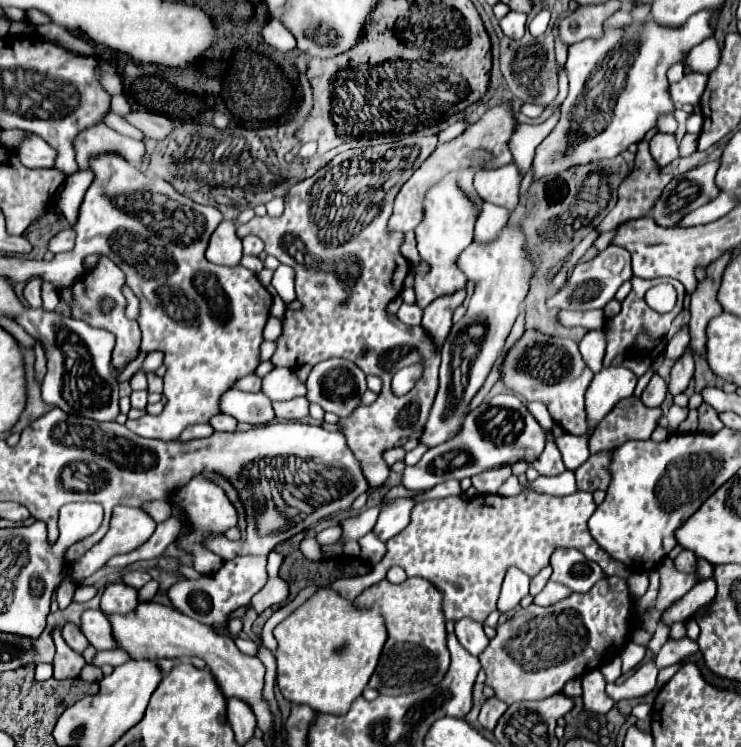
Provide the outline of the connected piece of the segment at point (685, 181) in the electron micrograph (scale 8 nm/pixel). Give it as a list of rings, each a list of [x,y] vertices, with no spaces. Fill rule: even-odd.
[[[710,161],[674,177],[652,207],[654,221],[660,227],[678,227],[688,213],[714,201],[718,197],[714,187],[716,171],[718,161]]]

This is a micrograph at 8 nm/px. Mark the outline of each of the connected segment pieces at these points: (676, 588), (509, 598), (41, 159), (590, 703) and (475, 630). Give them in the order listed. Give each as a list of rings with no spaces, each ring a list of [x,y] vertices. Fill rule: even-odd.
[[[668,557],[660,563],[658,571],[660,571],[660,595],[656,601],[658,611],[664,611],[670,603],[682,599],[696,585],[696,575],[678,573],[674,569],[672,559]]]
[[[510,567],[506,573],[506,579],[502,583],[502,593],[498,599],[498,611],[508,613],[510,609],[516,609],[524,595],[528,595],[528,581],[530,577],[516,567]]]
[[[24,133],[22,143],[16,149],[21,163],[28,168],[53,168],[54,149],[42,137]]]
[[[594,669],[594,671],[588,671],[584,677],[582,677],[582,689],[584,689],[584,695],[582,695],[582,701],[584,701],[584,711],[588,711],[590,715],[594,717],[600,717],[600,715],[606,715],[614,701],[606,695],[604,691],[606,687],[606,681],[604,681],[604,675]]]
[[[462,619],[456,623],[456,637],[460,645],[472,655],[480,655],[488,645],[488,637],[484,635],[482,625],[474,623],[472,619]]]

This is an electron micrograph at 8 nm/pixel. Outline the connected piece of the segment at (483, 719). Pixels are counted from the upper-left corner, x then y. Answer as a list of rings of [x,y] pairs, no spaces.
[[[492,697],[492,699],[486,699],[486,703],[482,705],[482,709],[480,709],[480,717],[478,717],[478,721],[480,721],[480,725],[484,727],[484,729],[494,729],[496,727],[496,723],[498,723],[498,719],[502,717],[502,713],[506,711],[506,703],[502,703],[500,699],[496,699],[496,697]]]

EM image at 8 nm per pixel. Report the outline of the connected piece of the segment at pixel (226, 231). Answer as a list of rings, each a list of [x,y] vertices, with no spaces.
[[[222,221],[212,233],[206,249],[206,259],[216,265],[238,265],[242,259],[242,243],[236,235],[234,221]]]

